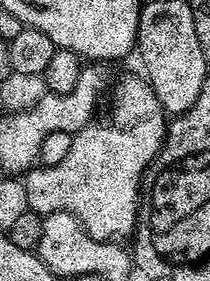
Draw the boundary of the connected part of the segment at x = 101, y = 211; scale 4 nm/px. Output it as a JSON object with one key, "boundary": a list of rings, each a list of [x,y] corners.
{"boundary":[[[146,76],[123,77],[111,97],[111,118],[87,125],[74,134],[69,155],[56,165],[39,165],[22,178],[27,207],[34,213],[73,215],[98,241],[130,238],[135,231],[141,200],[141,182],[147,167],[167,136],[168,114],[155,97]]]}

